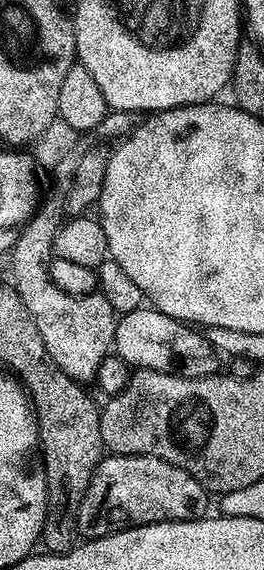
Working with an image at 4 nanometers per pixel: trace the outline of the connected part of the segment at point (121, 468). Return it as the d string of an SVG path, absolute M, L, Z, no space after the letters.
M150 454L106 456L95 467L83 500L78 503L78 533L83 539L93 540L121 530L131 530L133 526L147 526L157 522L193 522L207 513L206 498L208 491L191 474L184 472L184 468L176 468Z

